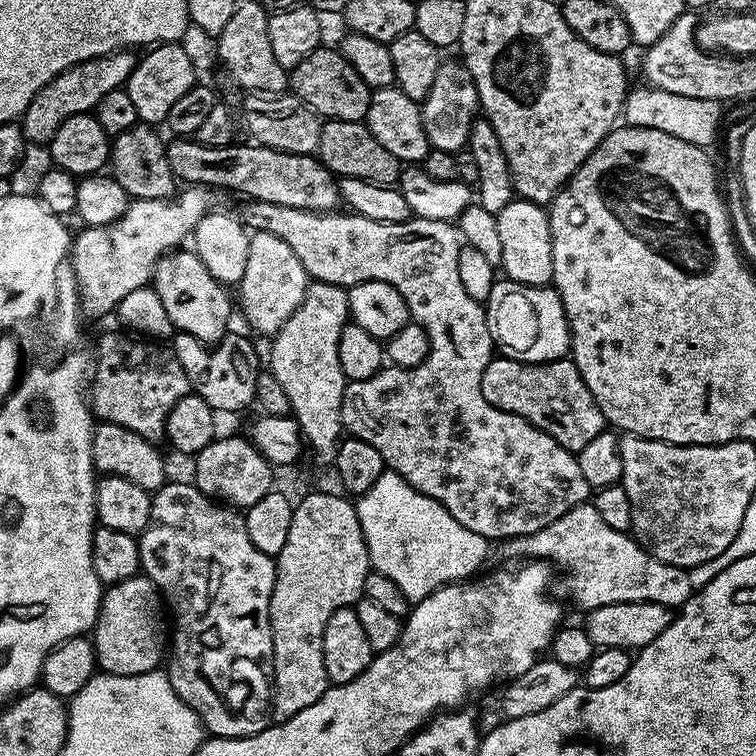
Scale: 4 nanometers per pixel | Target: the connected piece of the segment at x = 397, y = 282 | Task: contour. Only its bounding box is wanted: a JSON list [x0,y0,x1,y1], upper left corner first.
[238,200,497,440]

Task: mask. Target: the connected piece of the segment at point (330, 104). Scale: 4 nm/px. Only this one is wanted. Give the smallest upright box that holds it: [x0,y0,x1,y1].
[290,46,373,122]

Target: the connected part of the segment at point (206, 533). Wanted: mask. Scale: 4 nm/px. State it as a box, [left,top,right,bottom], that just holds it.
[140,482,276,737]

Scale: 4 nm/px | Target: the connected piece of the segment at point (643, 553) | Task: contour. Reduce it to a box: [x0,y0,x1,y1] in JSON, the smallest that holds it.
[506,502,694,610]

